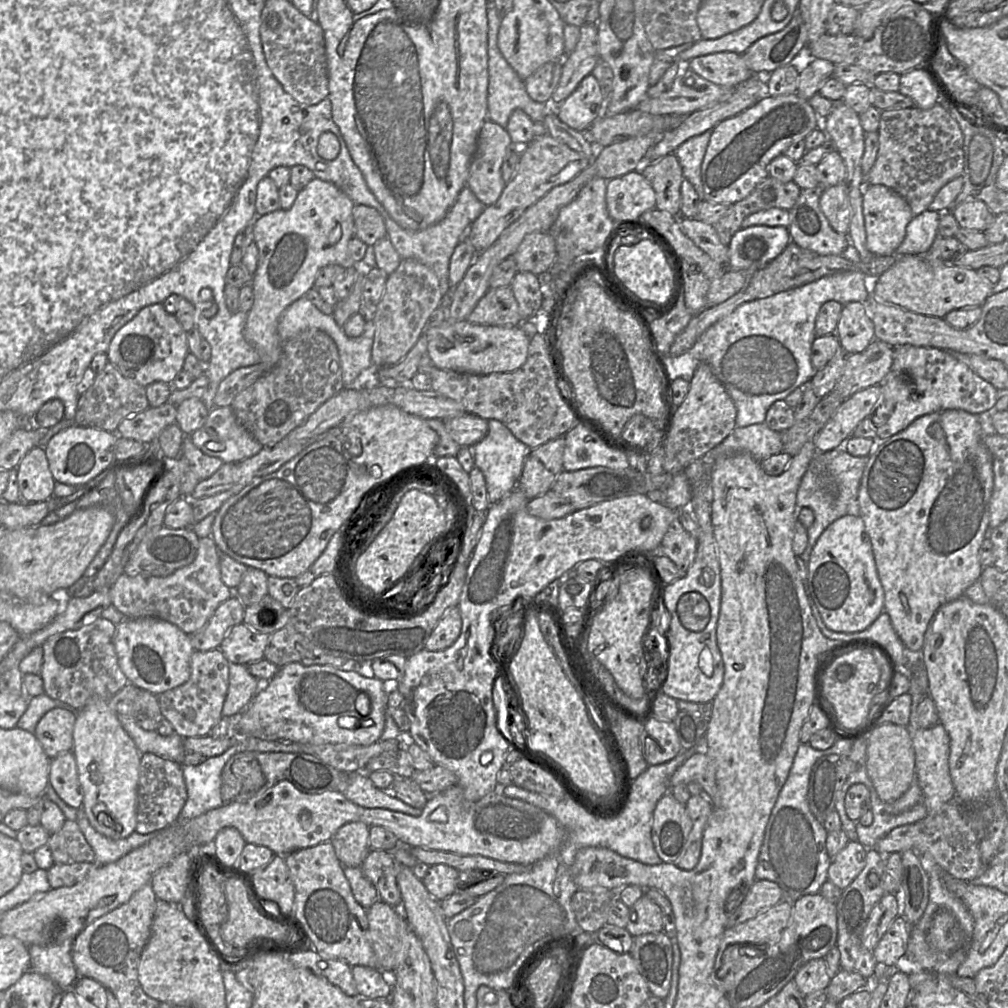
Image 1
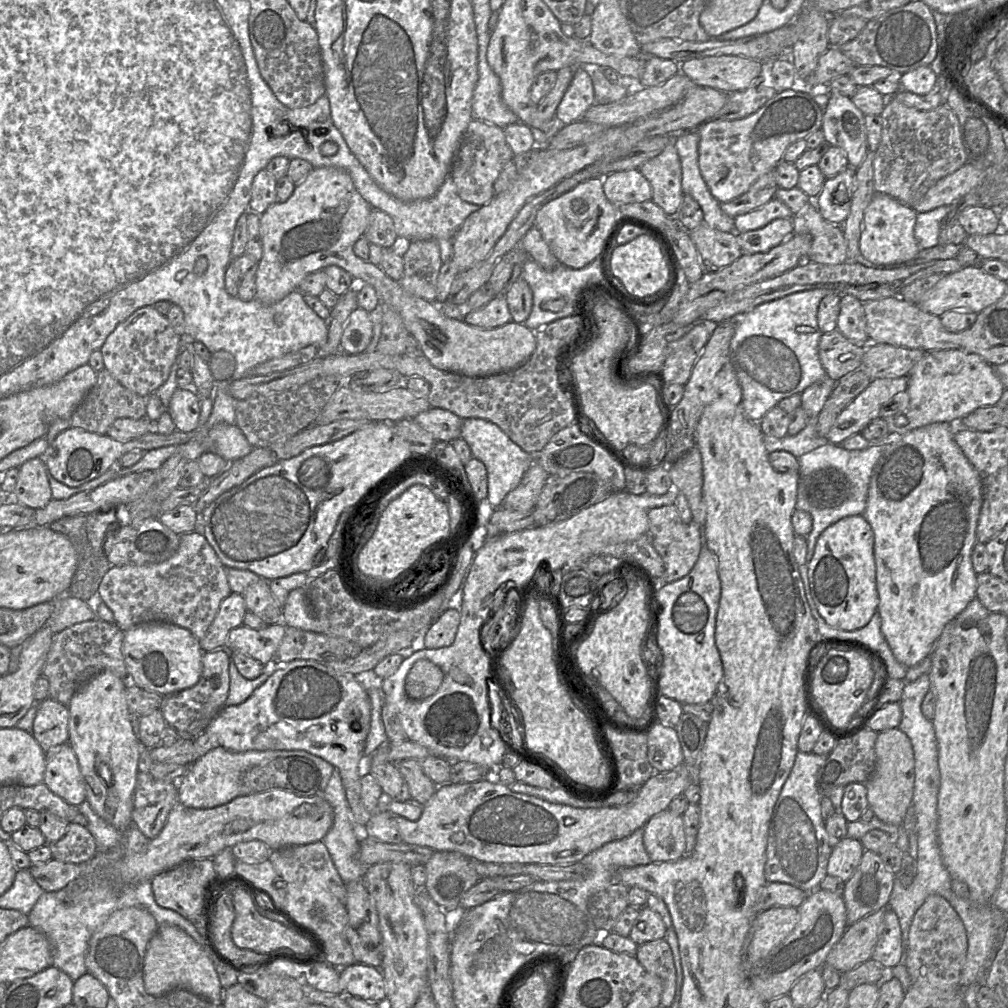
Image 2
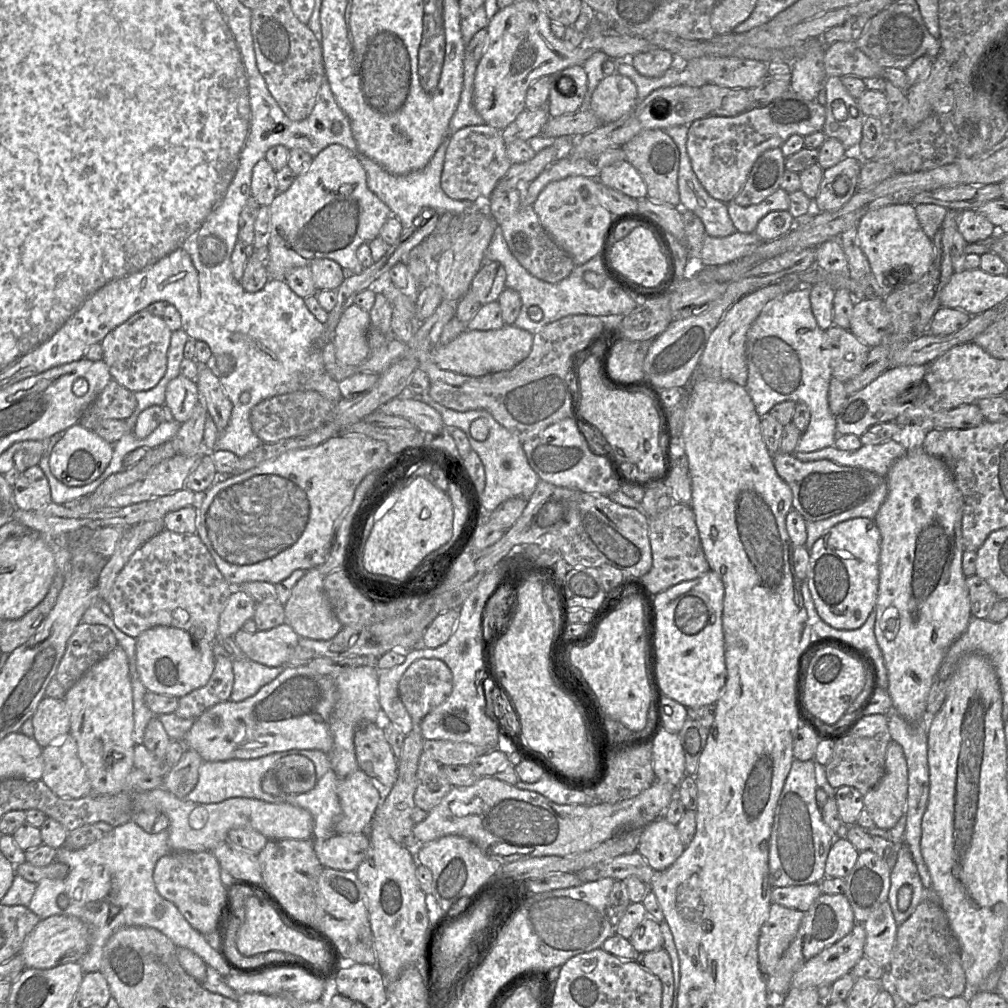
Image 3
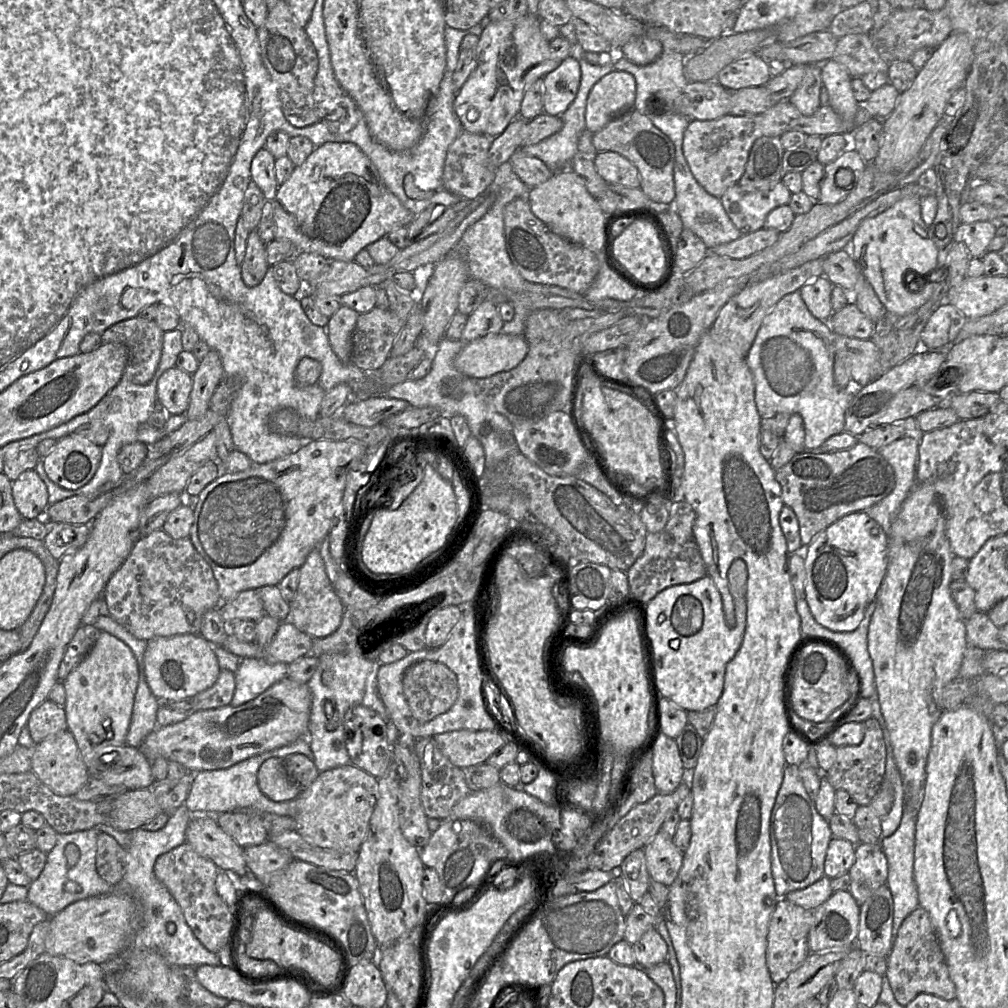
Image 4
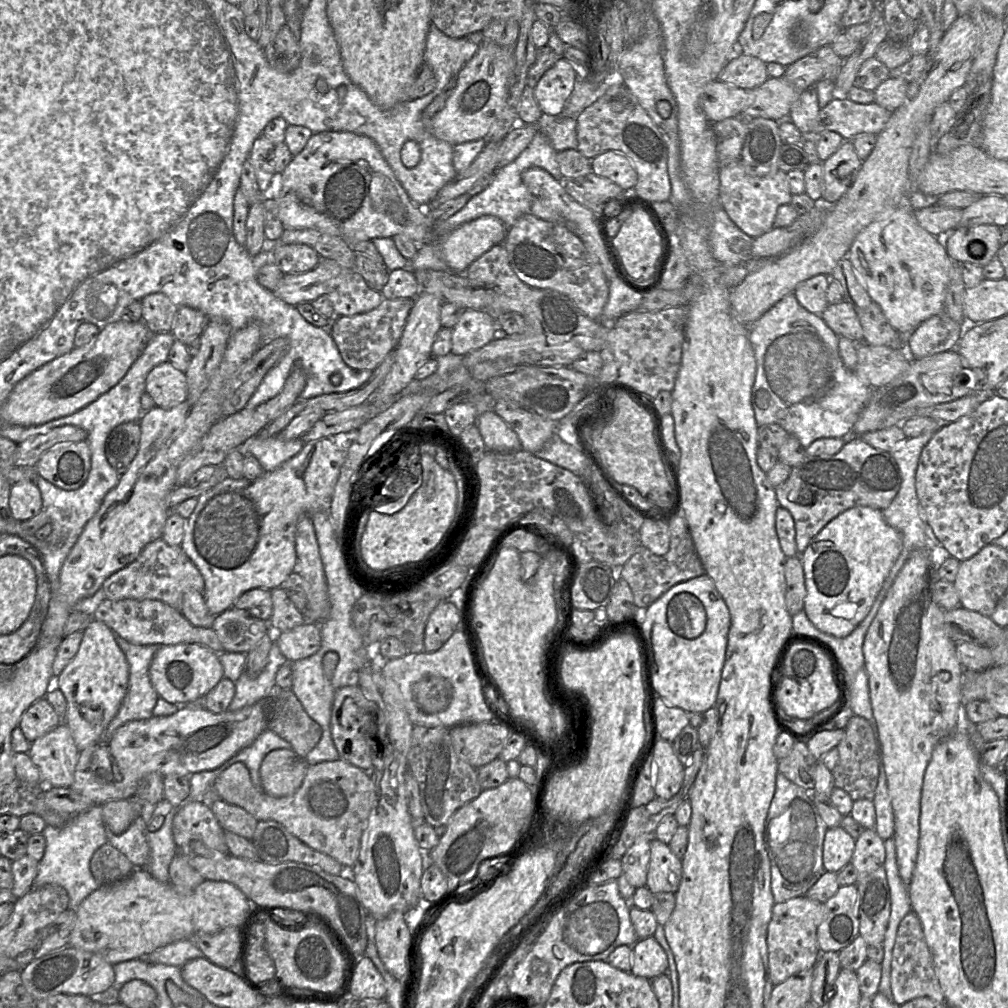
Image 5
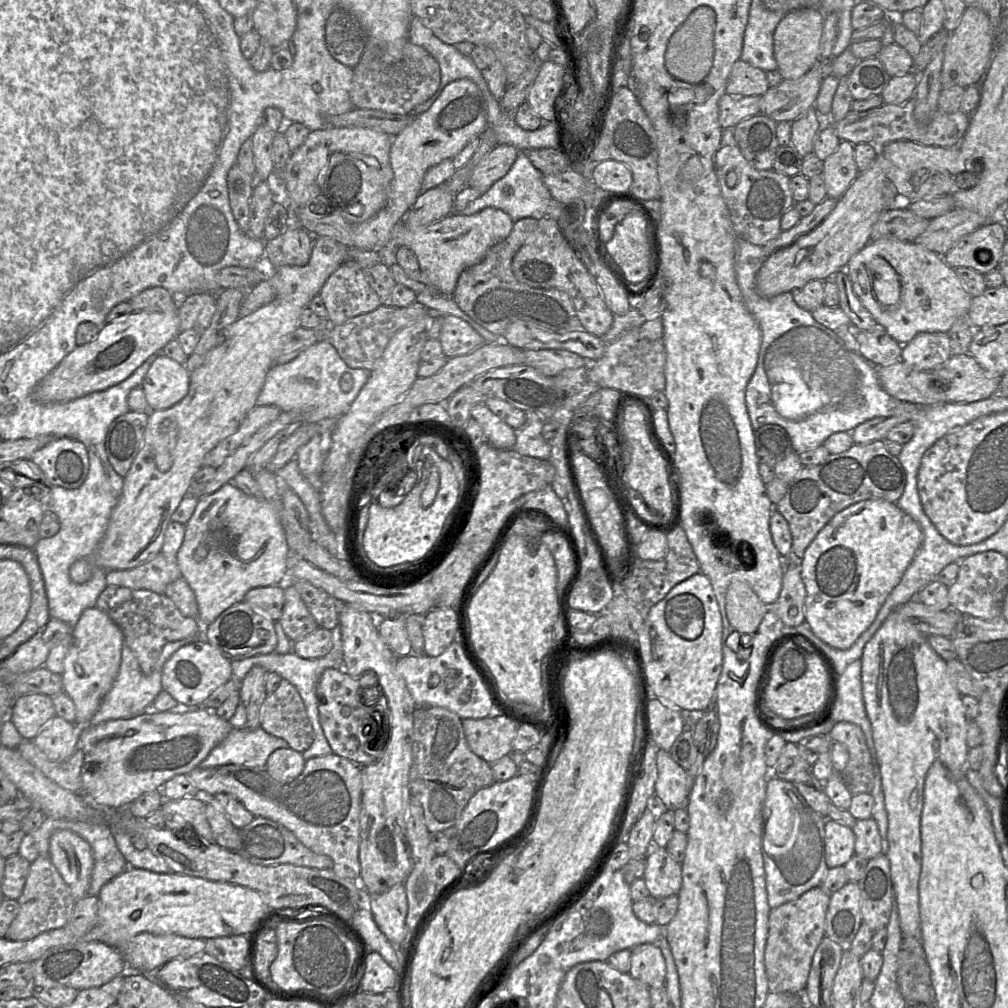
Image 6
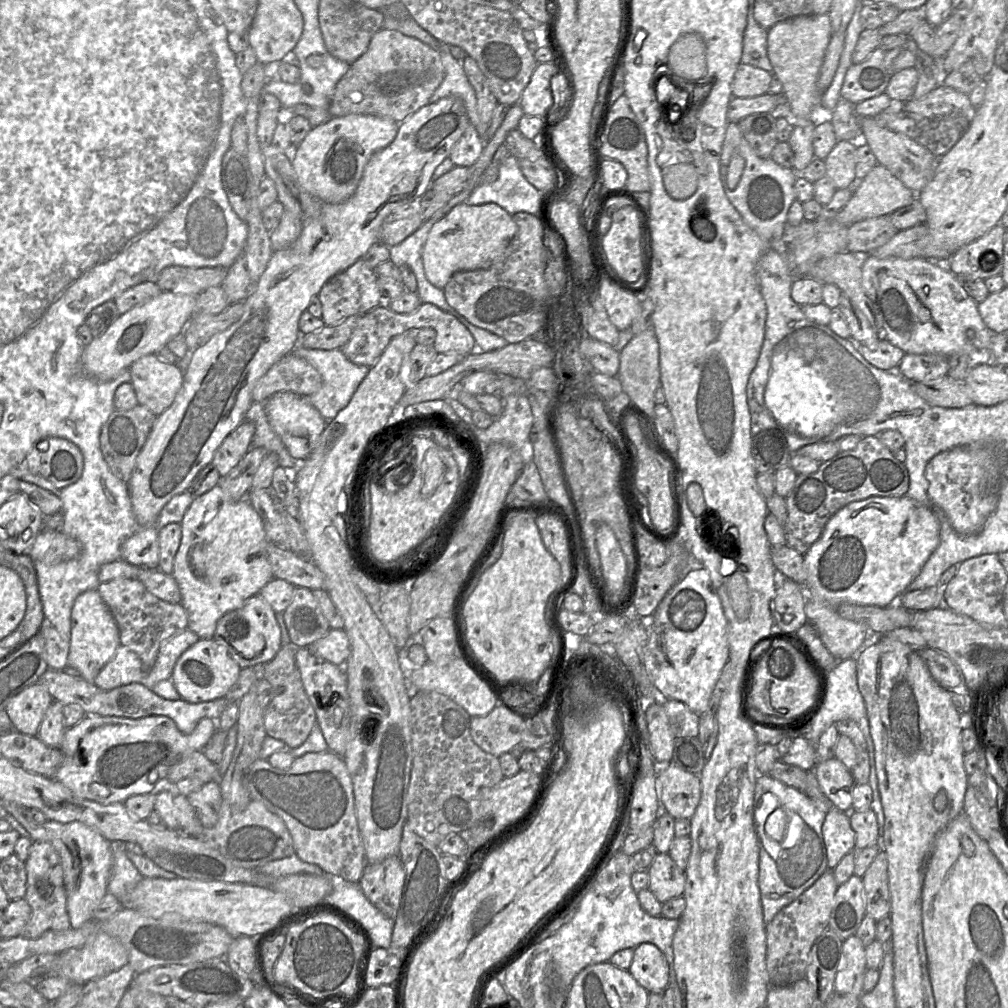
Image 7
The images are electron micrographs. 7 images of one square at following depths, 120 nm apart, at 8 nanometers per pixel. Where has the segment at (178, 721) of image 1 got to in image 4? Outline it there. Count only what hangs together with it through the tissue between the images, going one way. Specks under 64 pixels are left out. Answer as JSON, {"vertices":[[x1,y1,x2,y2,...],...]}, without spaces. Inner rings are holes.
{"vertices":[[221,669,215,684,193,697,194,711,216,709,231,703,236,689,235,673]]}

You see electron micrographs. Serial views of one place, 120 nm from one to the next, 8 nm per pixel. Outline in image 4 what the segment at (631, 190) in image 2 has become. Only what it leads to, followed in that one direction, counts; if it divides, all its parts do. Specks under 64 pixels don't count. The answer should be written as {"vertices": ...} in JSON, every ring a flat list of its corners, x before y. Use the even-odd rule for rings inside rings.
{"vertices":[[613,151,598,152,593,163,598,174,607,183,640,188,640,176,637,168,620,154]]}

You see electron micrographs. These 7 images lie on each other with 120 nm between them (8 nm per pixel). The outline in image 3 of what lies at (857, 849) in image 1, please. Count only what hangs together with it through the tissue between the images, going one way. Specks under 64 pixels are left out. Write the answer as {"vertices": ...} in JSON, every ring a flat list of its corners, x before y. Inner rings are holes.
{"vertices":[[837,836,826,861,825,877,846,878,856,864,859,854,845,836]]}

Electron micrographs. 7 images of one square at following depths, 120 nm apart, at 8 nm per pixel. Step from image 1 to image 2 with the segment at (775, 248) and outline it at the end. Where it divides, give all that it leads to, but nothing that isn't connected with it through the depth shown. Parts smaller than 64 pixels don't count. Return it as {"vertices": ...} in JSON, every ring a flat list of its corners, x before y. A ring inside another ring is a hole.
{"vertices":[[778,218,760,229,737,233,737,241,742,254,755,254,769,251,792,233,792,218]]}

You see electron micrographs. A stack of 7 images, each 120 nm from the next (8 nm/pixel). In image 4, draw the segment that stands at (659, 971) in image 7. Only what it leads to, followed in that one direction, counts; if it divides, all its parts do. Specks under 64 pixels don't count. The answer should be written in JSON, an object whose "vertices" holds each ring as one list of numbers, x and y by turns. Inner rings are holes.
{"vertices":[[655,928,646,931,632,947,636,965,643,969,667,961,667,944]]}

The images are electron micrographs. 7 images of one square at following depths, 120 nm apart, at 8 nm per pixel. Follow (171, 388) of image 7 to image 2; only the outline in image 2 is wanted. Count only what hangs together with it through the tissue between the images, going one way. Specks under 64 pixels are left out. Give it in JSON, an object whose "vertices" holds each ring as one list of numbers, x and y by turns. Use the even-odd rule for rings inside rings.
{"vertices":[[178,387,167,409,175,423,176,430,189,432,199,426,200,396,193,387]]}

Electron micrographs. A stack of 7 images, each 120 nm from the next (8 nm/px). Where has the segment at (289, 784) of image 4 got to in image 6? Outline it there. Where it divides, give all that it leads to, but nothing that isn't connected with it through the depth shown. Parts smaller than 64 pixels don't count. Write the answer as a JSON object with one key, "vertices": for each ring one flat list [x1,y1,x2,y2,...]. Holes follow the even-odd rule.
{"vertices":[[280,748,271,753,266,770,276,781,288,783,298,777,304,769,305,759,301,752,292,748]]}

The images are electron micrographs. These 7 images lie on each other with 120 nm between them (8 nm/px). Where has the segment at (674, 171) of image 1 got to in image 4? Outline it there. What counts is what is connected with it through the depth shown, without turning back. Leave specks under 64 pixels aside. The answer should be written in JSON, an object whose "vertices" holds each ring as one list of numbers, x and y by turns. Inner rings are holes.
{"vertices":[[635,109,614,118,600,131,592,134,596,152,613,151,634,165,640,176,640,189,654,202,673,206,675,189,673,169,675,147,667,135]]}

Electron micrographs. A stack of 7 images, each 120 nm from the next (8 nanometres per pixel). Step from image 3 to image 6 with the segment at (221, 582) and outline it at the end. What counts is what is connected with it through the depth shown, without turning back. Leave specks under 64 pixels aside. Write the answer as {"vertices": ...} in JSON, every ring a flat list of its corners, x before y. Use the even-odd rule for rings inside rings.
{"vertices":[[161,552,147,562,125,570,109,570,107,586,121,586,136,590,150,590,164,594,166,587,181,578,175,557,166,557]]}

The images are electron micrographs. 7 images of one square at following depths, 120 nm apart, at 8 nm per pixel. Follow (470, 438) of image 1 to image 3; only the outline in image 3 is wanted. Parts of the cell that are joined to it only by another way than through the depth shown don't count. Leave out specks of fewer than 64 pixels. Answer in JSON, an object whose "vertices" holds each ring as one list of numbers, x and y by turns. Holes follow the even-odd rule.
{"vertices":[[404,394,379,407,387,415,406,418,422,433,437,435,444,428,441,415,437,410,421,401,418,397]]}

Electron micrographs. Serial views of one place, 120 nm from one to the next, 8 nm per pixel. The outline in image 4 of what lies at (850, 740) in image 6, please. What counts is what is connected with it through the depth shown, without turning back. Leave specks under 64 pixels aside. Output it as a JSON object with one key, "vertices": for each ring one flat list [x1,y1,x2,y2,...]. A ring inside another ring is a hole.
{"vertices":[[869,718,864,723,864,738,858,745,845,745,836,748,836,760,826,778,835,790,845,790,860,806,867,806,878,794,886,771,886,746,879,722]]}

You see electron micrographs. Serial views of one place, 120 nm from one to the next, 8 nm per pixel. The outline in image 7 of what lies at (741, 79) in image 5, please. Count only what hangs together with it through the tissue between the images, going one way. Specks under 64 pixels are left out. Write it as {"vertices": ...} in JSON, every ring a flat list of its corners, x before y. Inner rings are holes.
{"vertices":[[739,64,732,81,733,97,755,97,769,92,772,73,748,64]]}

